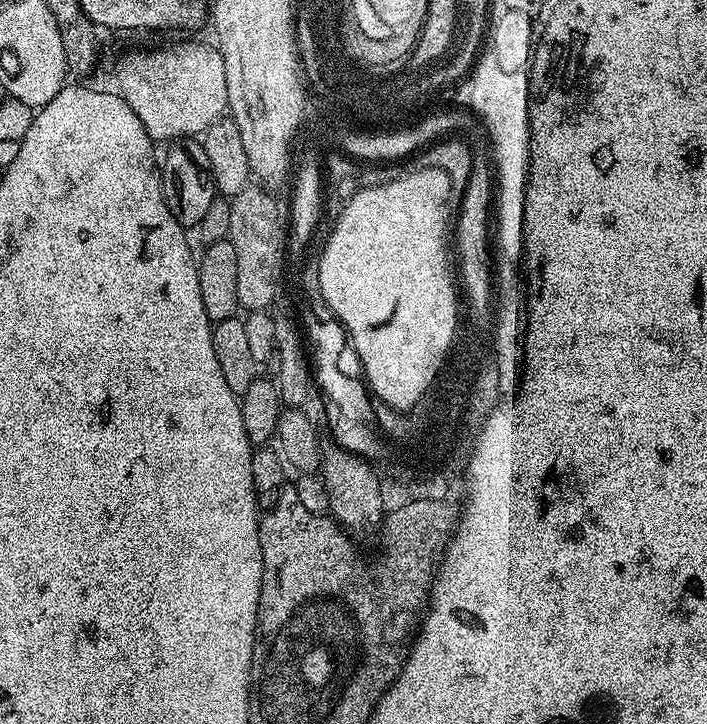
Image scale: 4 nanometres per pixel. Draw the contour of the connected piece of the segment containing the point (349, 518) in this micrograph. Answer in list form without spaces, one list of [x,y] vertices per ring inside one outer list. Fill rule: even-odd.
[[[335,442],[323,445],[319,475],[324,481],[324,489],[328,495],[328,512],[332,519],[353,538],[377,535],[380,532],[381,491],[372,477],[371,466],[367,459],[341,448]]]

